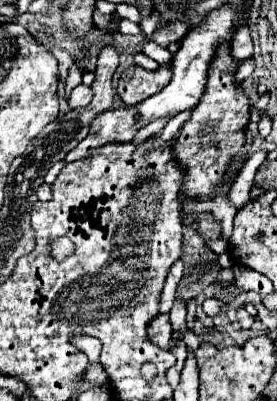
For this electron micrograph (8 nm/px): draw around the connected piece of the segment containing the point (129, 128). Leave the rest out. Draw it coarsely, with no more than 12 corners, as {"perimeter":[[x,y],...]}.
{"perimeter":[[137,111],[101,113],[89,135],[65,157],[73,163],[105,143],[131,141]]}

